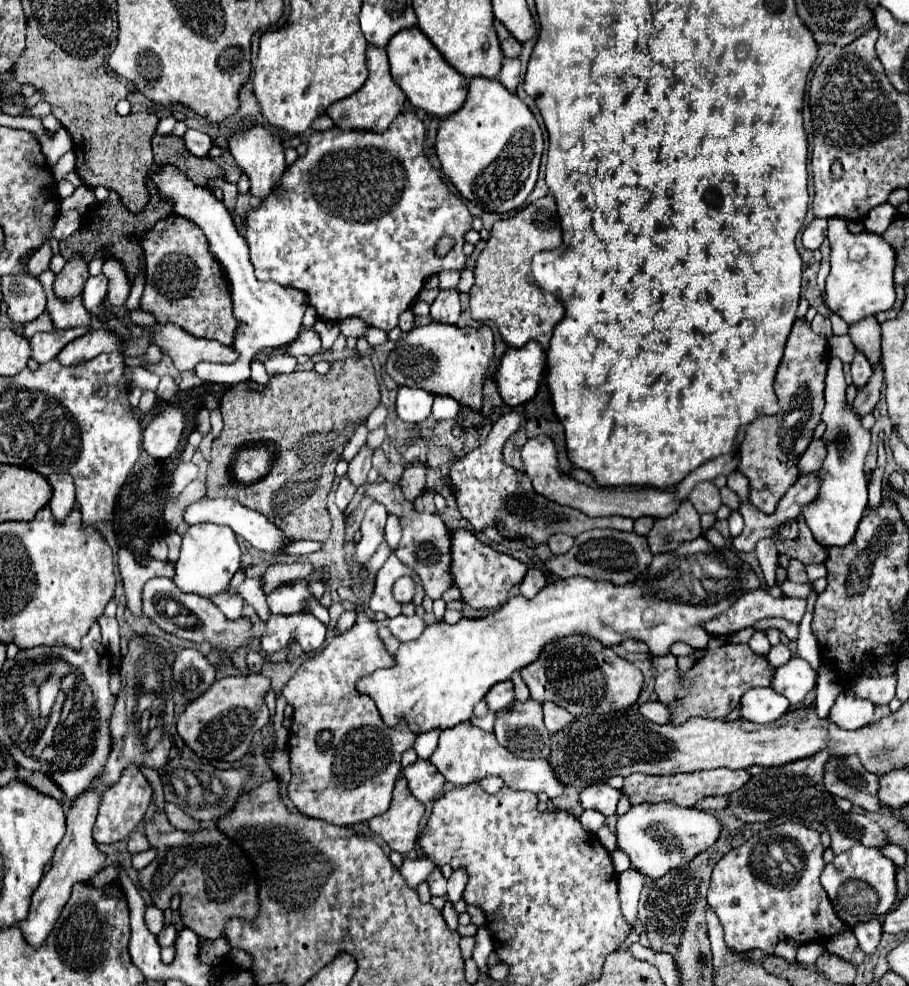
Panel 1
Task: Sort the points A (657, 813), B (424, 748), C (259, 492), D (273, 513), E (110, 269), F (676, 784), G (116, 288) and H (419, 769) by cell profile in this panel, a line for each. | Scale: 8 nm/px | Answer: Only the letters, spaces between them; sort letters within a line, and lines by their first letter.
A
B
C D
E G
F
H

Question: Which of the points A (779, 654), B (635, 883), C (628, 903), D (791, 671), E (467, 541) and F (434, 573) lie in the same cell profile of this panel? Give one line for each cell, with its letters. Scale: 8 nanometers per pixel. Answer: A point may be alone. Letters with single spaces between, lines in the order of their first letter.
A
B C
D
E
F

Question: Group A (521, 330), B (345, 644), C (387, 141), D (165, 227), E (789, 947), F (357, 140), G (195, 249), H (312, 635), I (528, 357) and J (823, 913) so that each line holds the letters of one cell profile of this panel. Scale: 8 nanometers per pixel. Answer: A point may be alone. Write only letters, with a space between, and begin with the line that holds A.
A
B
C F
D G
E
H
I
J

